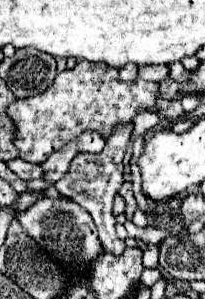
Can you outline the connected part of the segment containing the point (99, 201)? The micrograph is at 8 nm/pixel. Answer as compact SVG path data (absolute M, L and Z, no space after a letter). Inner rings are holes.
M132 123L114 129L114 137L110 137L110 141L106 141L106 147L104 147L102 153L78 153L70 163L70 171L60 181L54 183L58 193L70 197L72 201L78 201L78 205L82 205L92 215L92 219L98 227L102 247L112 255L122 255L124 249L126 249L126 243L122 239L118 239L116 231L114 231L116 219L112 215L112 203L114 203L114 195L118 193L118 189L124 181L122 159L124 159L124 153L126 153L130 133L132 133Z

